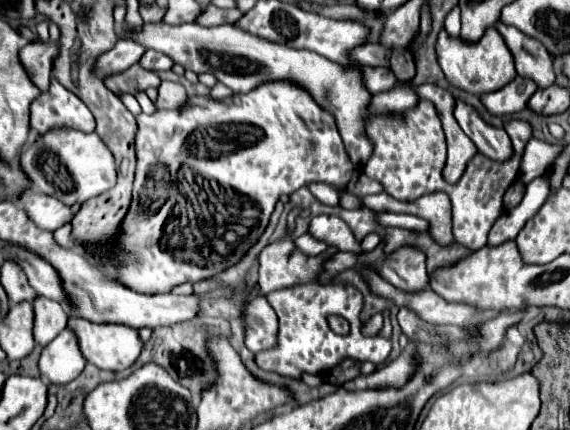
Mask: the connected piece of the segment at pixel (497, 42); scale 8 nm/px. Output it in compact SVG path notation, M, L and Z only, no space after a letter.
M493 27L487 29L483 39L477 43L463 43L461 39L451 39L445 31L441 31L439 41L437 41L437 57L439 57L439 65L441 65L447 81L453 87L463 89L473 95L499 91L509 81L513 81L513 77L517 75L515 65L513 65L513 55L507 49L501 33Z

